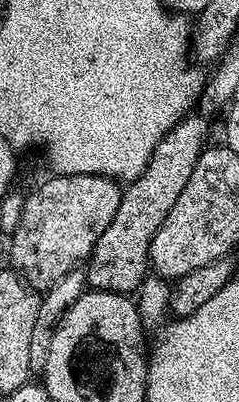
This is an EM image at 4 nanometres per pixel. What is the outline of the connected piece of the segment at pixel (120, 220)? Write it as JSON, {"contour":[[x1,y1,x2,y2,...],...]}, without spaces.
{"contour":[[192,112,167,133,161,144,157,144,145,172,123,190,121,208,117,208,113,224,101,232,85,263,90,289,113,290,116,294,130,295,142,286,149,274,153,236,157,236,157,228,165,224,165,216,169,216,169,208,177,204,177,196,181,196,185,184,189,184,189,176,193,176,193,168,197,168,197,160,208,141,206,138,206,120,199,112]]}

